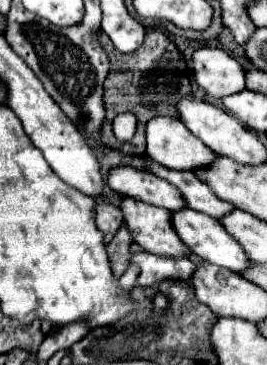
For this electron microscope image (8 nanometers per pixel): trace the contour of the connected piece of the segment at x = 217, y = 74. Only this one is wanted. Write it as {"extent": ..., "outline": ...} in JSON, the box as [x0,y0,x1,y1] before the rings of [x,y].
{"extent":[192,46,244,100],"outline":[[[202,46],[192,54],[194,80],[208,96],[220,100],[222,96],[244,90],[244,70],[226,50]]]}

